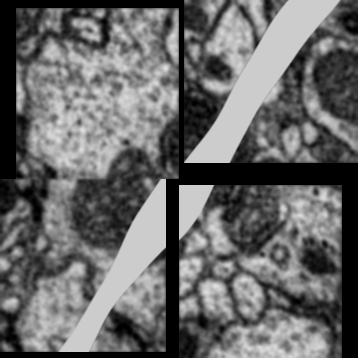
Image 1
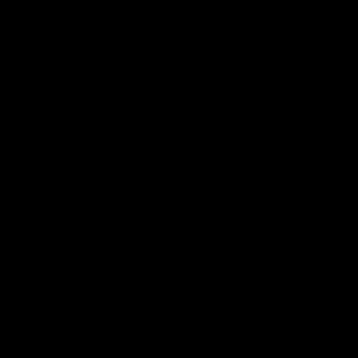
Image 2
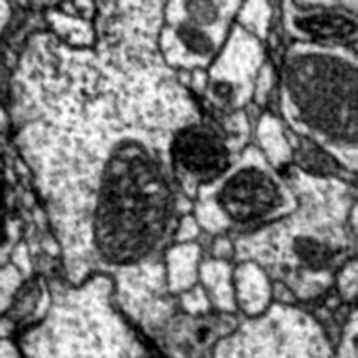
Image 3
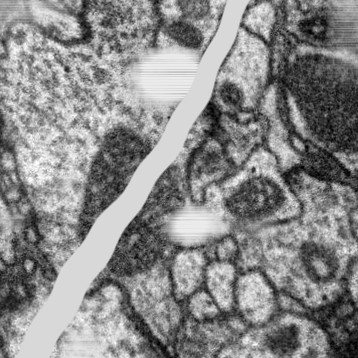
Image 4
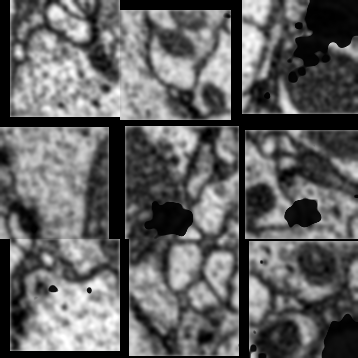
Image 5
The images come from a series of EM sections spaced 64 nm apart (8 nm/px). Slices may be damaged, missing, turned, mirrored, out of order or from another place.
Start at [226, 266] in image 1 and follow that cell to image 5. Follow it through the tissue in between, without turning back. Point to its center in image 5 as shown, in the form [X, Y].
[227, 239]

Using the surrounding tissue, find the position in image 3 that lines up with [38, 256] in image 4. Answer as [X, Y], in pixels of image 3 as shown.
[52, 265]

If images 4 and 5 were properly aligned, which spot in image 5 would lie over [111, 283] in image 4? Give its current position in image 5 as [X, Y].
[108, 267]

